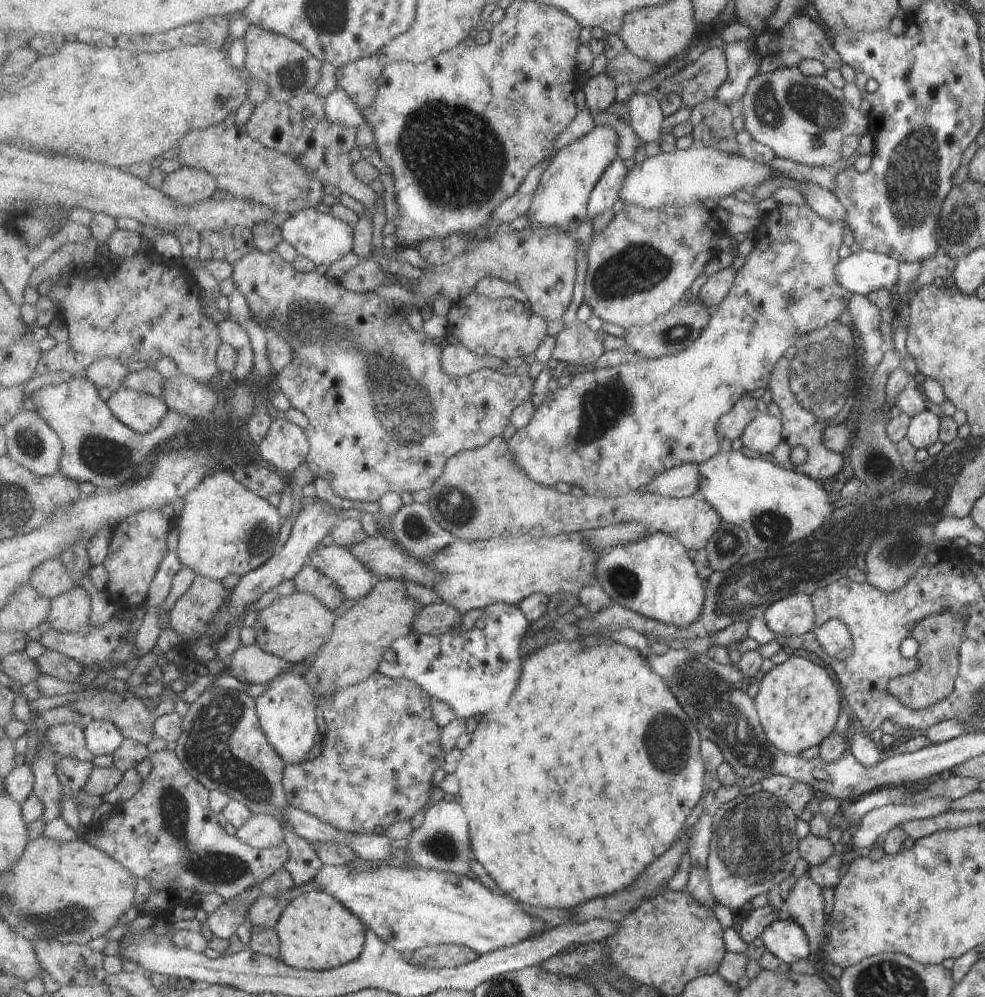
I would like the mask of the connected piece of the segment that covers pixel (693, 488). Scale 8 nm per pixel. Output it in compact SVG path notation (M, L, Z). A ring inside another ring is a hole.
M688 463L661 474L645 491L675 499L698 497L700 483L699 464Z

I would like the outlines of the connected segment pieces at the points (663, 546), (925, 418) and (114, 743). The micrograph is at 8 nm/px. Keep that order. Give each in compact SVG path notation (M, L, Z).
M652 533L650 538L603 554L598 563L599 584L613 602L667 625L689 627L698 622L705 602L698 565L688 554L676 537Z
M930 407L909 420L907 439L916 450L927 450L939 440L941 414Z
M95 719L85 731L90 750L96 756L114 754L127 739L120 728L110 721Z

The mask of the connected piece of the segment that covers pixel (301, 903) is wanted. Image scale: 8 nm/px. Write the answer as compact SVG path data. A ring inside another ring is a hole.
M328 891L301 894L284 911L277 924L281 936L282 959L291 967L325 971L353 963L366 950L366 928L361 918Z

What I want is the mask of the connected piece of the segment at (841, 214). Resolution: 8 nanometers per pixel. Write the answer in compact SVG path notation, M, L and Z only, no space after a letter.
M800 183L799 186L800 194L806 200L805 204L814 212L829 221L842 221L846 229L849 228L845 222L845 209L836 198L835 193L814 183Z

